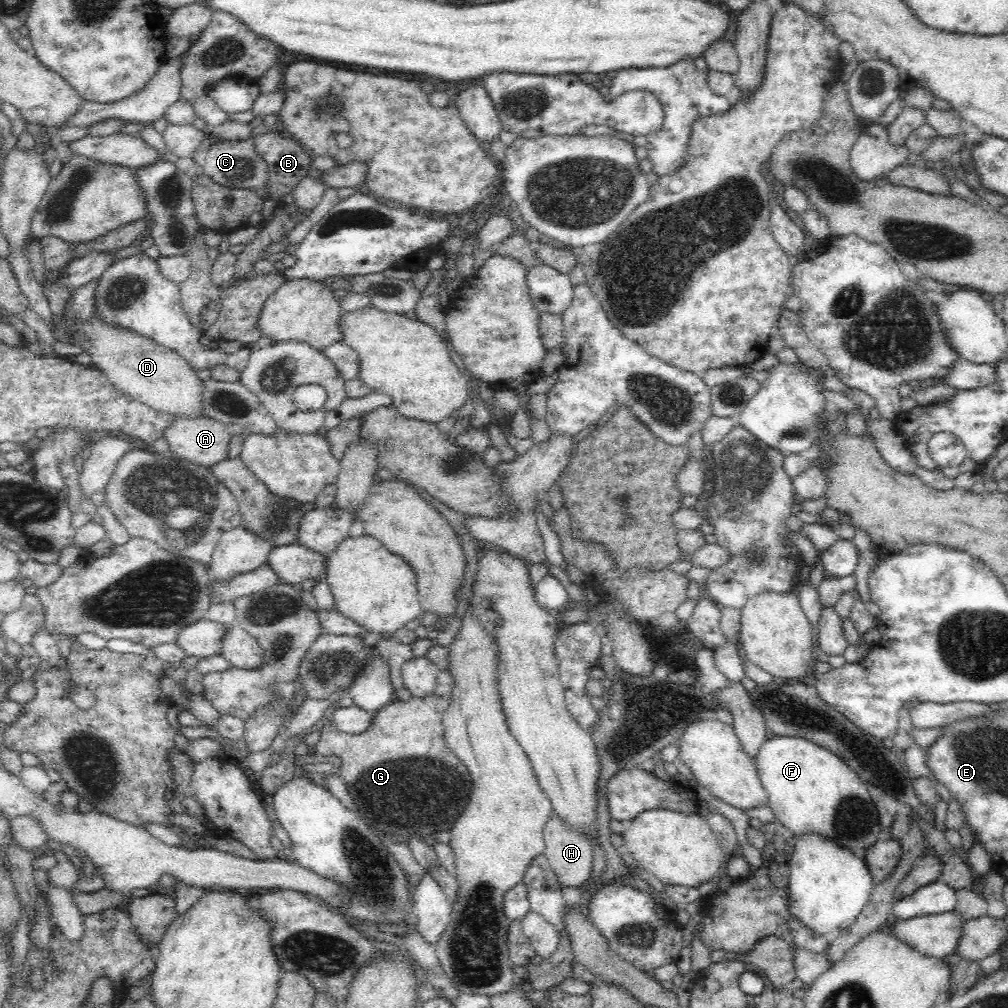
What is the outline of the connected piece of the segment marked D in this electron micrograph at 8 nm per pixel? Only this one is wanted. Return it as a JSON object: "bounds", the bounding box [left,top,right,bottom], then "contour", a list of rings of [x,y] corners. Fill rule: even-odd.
{"bounds":[76,318,208,418],"contour":[[[96,318],[93,325],[81,323],[76,331],[91,337],[93,341],[83,350],[91,356],[91,366],[101,370],[118,392],[131,396],[156,412],[188,418],[208,417],[202,409],[204,380],[173,350],[129,330],[104,325]]]}

